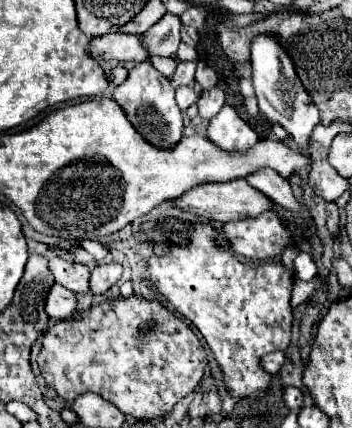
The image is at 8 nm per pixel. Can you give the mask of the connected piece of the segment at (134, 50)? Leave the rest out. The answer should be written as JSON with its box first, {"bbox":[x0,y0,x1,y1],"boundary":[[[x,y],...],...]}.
{"bbox":[92,32,150,62],"boundary":[[[108,32],[92,40],[92,56],[96,60],[114,58],[118,62],[148,62],[150,52],[144,48],[140,36],[124,34],[124,32]]]}

